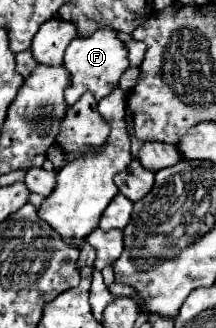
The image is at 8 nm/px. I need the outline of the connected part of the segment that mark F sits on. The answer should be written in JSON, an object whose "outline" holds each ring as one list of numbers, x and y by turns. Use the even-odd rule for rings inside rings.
{"outline":[[102,27,90,37,76,37,68,45,66,55,64,55,64,67,70,71,70,77,72,77,70,87,66,87,66,91,64,91,66,103,72,105,86,91,90,91,98,101,104,95,108,95,118,85,120,75,128,69,128,57,126,55,128,53,124,49,124,43,116,37,116,33,110,27]]}

